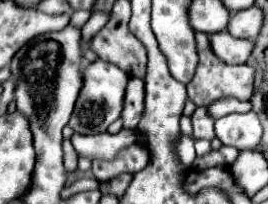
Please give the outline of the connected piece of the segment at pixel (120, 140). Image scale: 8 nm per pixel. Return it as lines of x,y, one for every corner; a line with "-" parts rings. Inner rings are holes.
121,129
119,133
111,135
111,133
99,133
99,135
73,135
71,143
77,149
79,155
87,157
87,159
115,159
117,153
125,147
129,147
131,143
137,141
137,133
131,129

